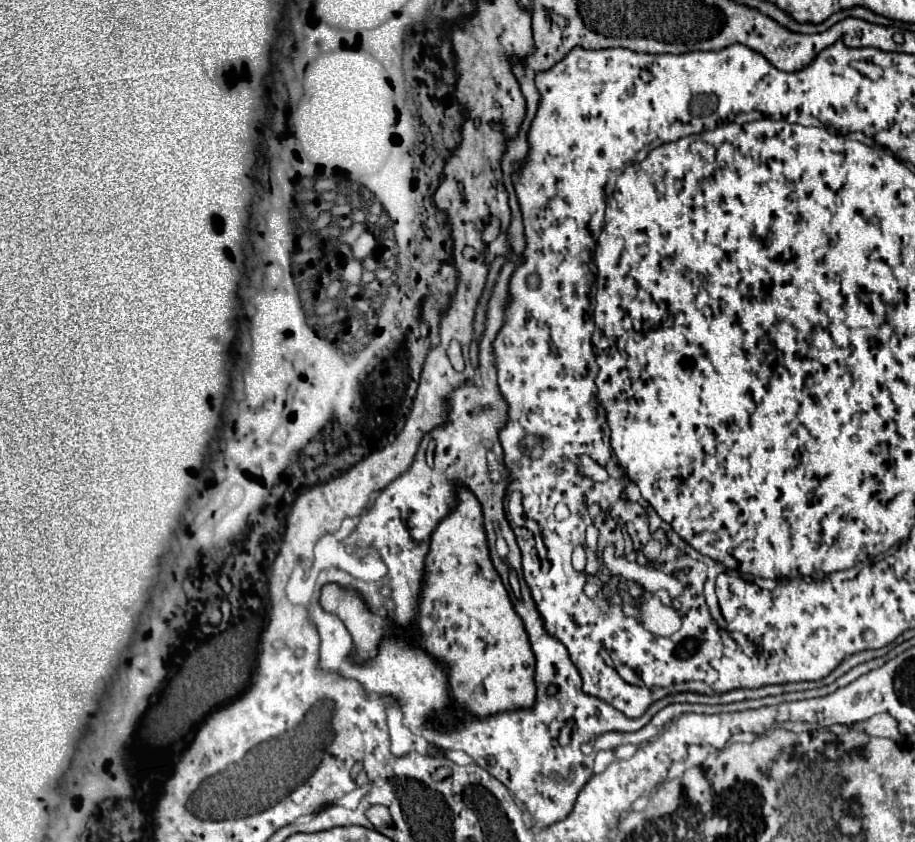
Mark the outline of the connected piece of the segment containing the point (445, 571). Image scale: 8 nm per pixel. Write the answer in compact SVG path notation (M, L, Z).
M458 489L458 507L432 533L432 547L428 553L428 575L424 575L424 595L420 595L420 611L416 615L416 629L420 631L420 647L440 663L448 663L452 701L460 703L466 713L476 717L496 715L500 711L532 707L536 697L534 665L528 635L522 619L516 615L508 591L490 561L488 537L484 529L482 507L468 489Z

